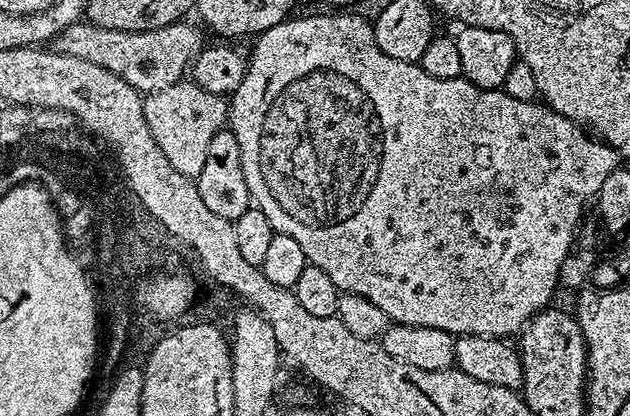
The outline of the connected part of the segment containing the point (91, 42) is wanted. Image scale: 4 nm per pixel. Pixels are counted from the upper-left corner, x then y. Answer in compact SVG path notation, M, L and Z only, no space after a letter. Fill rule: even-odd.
M85 22L80 25L81 32L70 30L64 33L63 50L68 56L81 56L87 62L95 62L95 66L103 66L119 74L119 78L126 80L136 92L142 94L158 92L178 83L184 77L181 75L184 72L186 75L194 58L201 52L202 29L196 23L195 25L189 23L168 24L159 30L146 32L119 32L96 28L93 24Z

